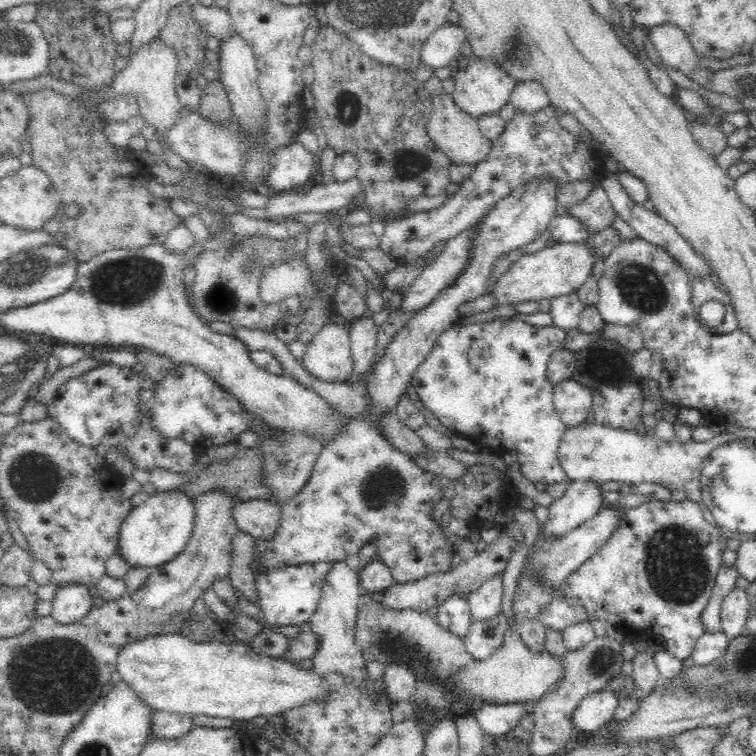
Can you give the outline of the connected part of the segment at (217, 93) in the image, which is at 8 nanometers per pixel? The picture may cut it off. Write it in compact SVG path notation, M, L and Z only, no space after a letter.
M221 80L209 81L206 88L202 90L198 113L217 126L234 121L231 102Z

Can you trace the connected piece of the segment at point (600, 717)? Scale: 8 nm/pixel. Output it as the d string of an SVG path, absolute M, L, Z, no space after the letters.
M603 689L588 694L572 714L572 723L577 734L588 734L602 728L613 718L618 704L620 704L620 697L614 690Z

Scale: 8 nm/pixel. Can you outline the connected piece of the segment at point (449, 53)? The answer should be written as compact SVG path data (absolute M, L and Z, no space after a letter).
M446 21L440 28L434 29L427 41L423 44L421 51L421 60L423 65L436 69L448 66L451 60L455 60L461 55L460 48L467 41L466 31L460 23L451 23Z

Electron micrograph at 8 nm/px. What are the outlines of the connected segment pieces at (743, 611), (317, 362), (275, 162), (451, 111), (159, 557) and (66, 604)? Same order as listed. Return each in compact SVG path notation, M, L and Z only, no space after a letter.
M734 588L725 596L720 607L719 621L721 631L732 640L740 631L745 629L749 614L749 598L747 591Z
M327 322L306 346L301 361L320 380L348 381L354 370L348 323Z
M298 140L282 145L270 156L270 166L264 174L264 186L279 193L299 189L301 185L311 185L315 182L314 156Z
M442 92L442 96L436 96L432 100L432 116L428 120L426 130L438 149L454 164L471 164L475 166L490 154L490 139L482 134L476 119L465 113L464 109L460 109L454 99L445 92Z
M174 489L173 491L156 491L138 506L133 507L121 526L119 554L124 556L131 567L148 566L156 568L164 564L188 545L196 520L195 499L188 493Z
M83 584L61 585L51 600L51 617L60 624L80 620L90 609L92 586Z

